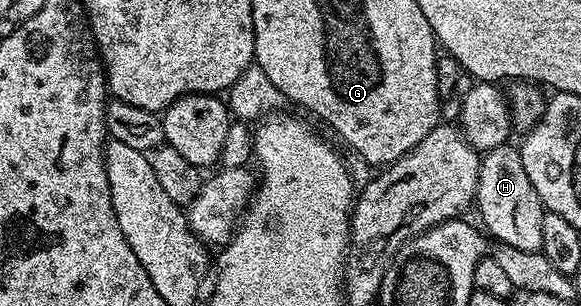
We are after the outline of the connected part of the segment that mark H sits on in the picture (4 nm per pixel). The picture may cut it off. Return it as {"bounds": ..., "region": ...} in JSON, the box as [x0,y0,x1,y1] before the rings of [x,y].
{"bounds":[474,145,545,252],"region":[[[514,145],[498,146],[482,155],[474,205],[477,210],[479,206],[479,214],[484,222],[482,225],[492,239],[496,238],[496,243],[512,246],[521,252],[542,251],[541,220],[545,207],[537,196],[537,188],[533,188],[533,180],[529,180],[529,172],[525,172],[525,164],[521,164],[521,156]]]}

